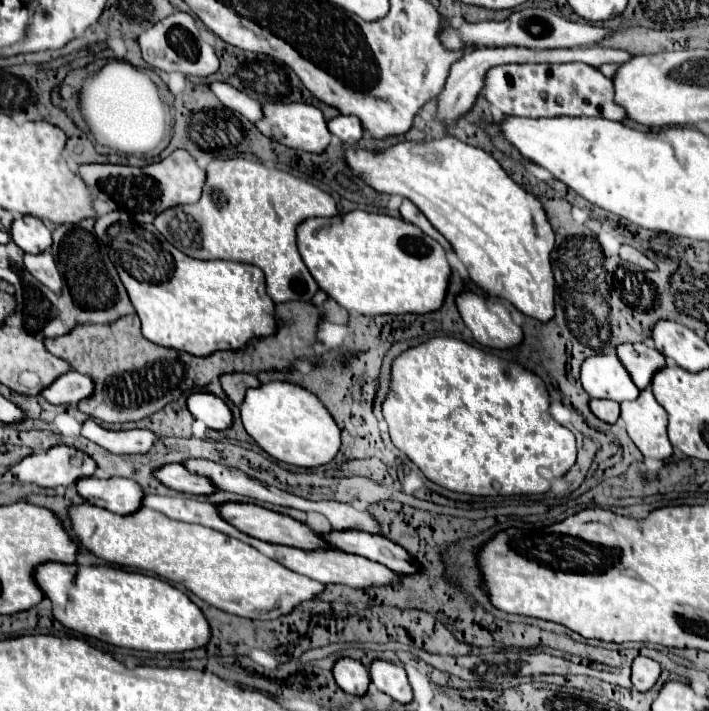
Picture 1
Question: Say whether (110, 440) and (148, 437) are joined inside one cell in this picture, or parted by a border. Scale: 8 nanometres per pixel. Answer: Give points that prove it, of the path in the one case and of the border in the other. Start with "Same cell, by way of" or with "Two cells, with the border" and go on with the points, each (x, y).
Same cell, by way of (130, 439)

